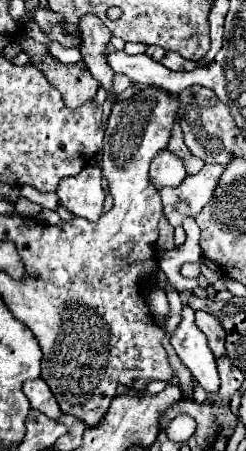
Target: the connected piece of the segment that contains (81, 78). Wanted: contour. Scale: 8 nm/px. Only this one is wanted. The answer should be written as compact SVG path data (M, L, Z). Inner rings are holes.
M29 37L23 39L21 47L31 57L31 63L35 63L43 71L47 81L51 81L53 87L57 87L67 107L79 107L95 97L99 83L91 77L83 61L63 65L53 55L43 53L43 43L37 43Z

